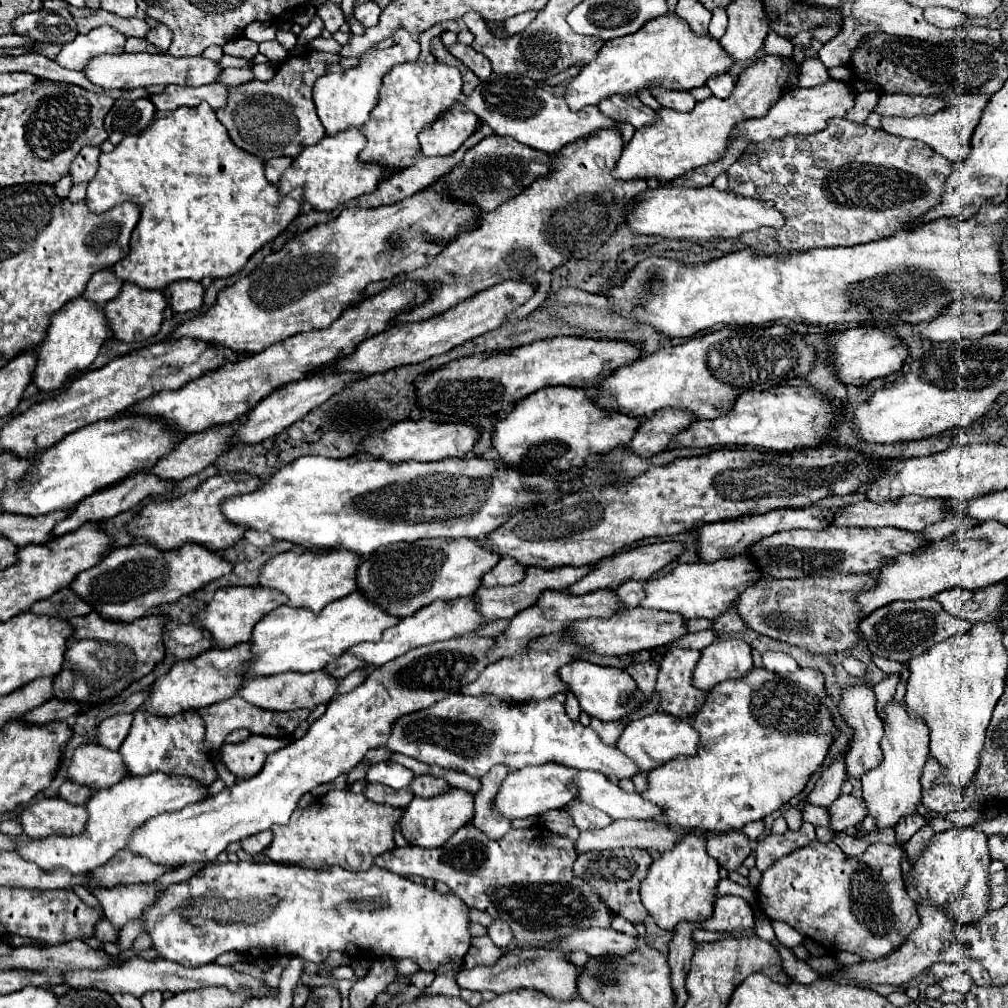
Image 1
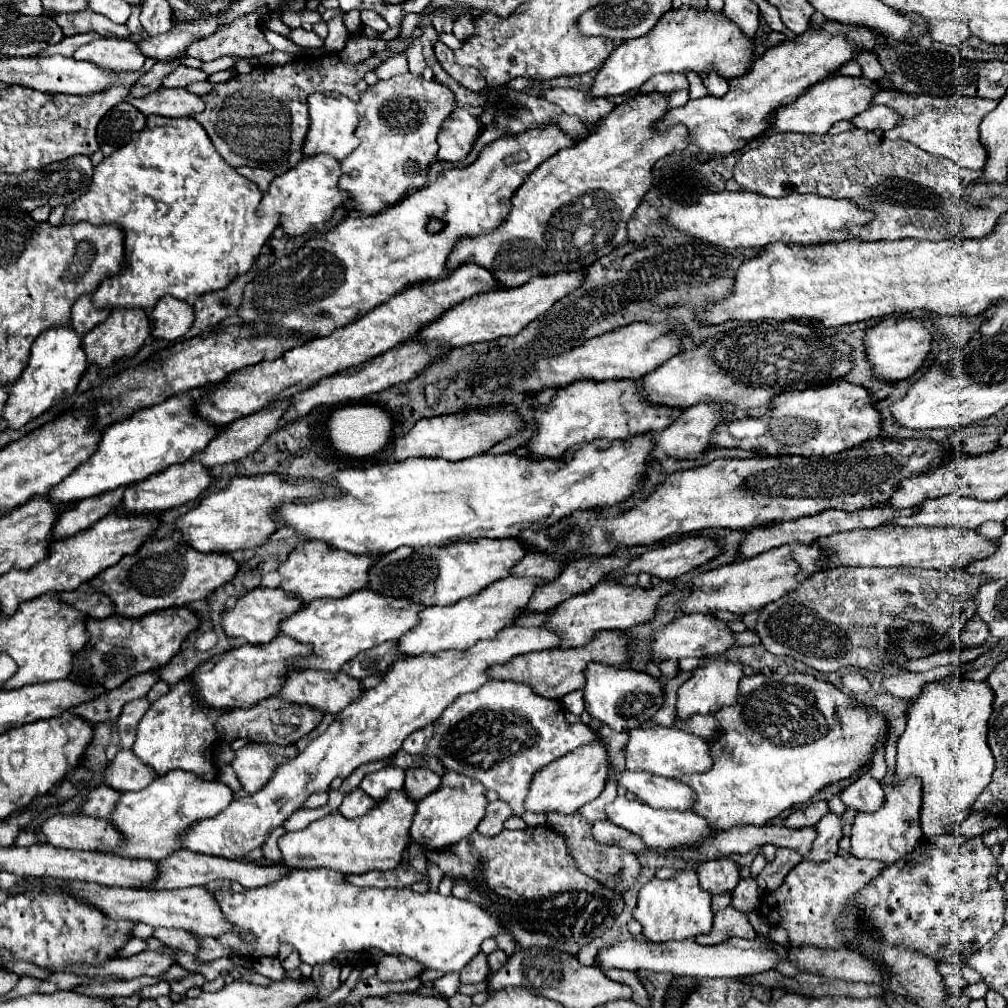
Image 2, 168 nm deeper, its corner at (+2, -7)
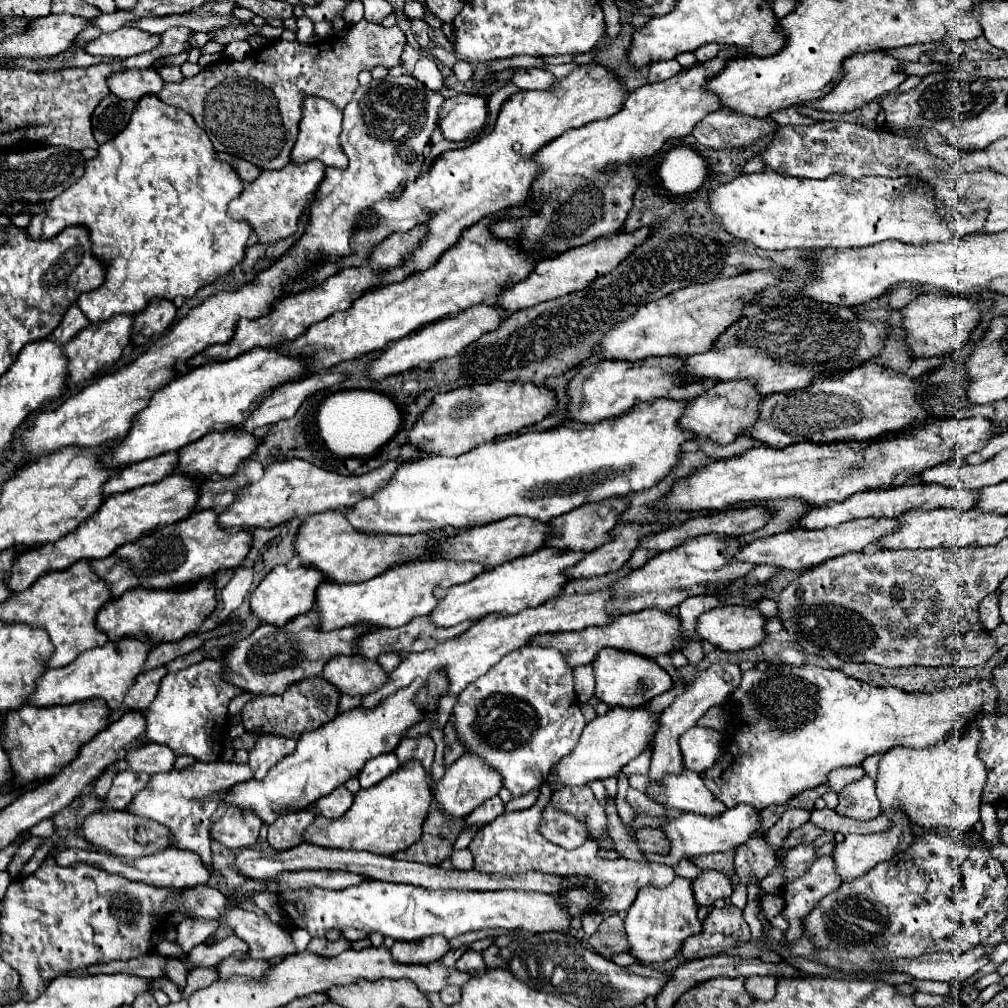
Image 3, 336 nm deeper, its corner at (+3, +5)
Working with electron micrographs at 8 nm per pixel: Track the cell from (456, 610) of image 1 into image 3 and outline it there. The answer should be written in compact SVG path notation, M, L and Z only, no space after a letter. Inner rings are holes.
M540 548L534 554L514 558L500 568L482 572L474 580L456 584L442 592L442 596L438 596L438 606L430 612L430 622L438 628L450 628L466 620L476 622L488 614L516 614L520 610L534 608L560 594L560 588L566 582L564 570L582 556L582 552L556 552L552 548Z

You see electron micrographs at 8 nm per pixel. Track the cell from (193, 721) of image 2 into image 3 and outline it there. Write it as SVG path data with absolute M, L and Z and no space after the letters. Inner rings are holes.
M202 660L180 672L166 674L154 702L144 712L148 742L166 744L176 756L216 762L222 752L218 734L222 732L222 722L228 722L228 704L240 692L240 688L222 680L222 662L218 660Z

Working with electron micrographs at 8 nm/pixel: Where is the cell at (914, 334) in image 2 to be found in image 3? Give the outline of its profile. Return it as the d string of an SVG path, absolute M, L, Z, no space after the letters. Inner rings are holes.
M920 294L912 302L908 302L902 312L902 326L906 330L904 342L908 344L908 352L912 358L932 358L954 352L962 348L972 328L980 320L980 312L988 306L988 302L972 302L962 296L944 296L944 294Z

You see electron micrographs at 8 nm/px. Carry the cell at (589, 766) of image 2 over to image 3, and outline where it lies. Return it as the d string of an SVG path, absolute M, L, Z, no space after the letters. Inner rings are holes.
M610 708L604 716L596 716L588 722L578 738L578 744L570 756L564 756L558 764L554 764L554 784L562 784L566 788L586 786L592 780L604 780L616 776L622 766L626 766L632 758L636 758L650 742L654 732L658 730L658 720L648 712L648 708Z

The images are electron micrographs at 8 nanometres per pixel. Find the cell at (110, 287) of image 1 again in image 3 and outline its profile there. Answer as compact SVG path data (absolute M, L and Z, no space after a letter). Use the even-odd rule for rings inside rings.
M72 304L66 312L66 316L62 318L60 326L52 332L52 338L58 344L66 344L68 340L72 340L72 336L76 336L78 330L86 328L90 324L90 320L86 318L86 314L82 314L82 310L78 308L78 304Z

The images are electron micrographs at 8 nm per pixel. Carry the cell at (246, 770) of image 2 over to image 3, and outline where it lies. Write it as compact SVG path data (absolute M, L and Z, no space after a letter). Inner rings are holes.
M260 734L256 738L254 748L248 752L248 766L254 774L256 780L262 780L266 776L266 772L280 762L284 756L292 754L296 748L296 740L292 738L282 738L282 736L274 736L274 734Z

